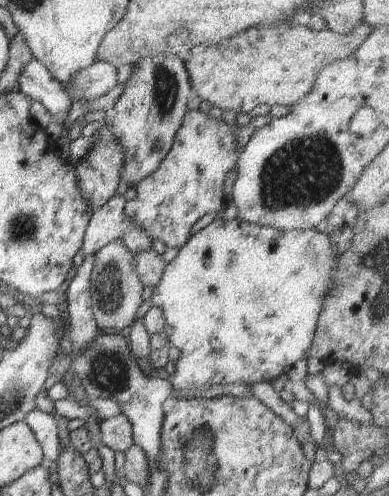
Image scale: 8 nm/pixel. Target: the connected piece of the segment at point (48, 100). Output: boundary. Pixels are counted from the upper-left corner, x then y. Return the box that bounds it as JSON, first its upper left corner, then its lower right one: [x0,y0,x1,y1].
[19,58,73,124]

